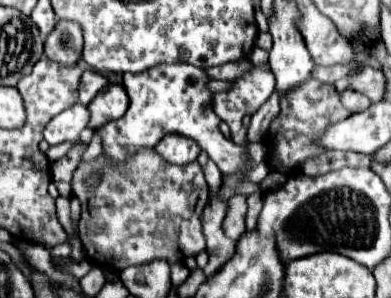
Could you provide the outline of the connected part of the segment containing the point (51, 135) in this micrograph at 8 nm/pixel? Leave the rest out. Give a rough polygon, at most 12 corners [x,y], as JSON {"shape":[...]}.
{"shape":[[80,103],[56,115],[44,129],[50,145],[80,139],[90,113]]}

